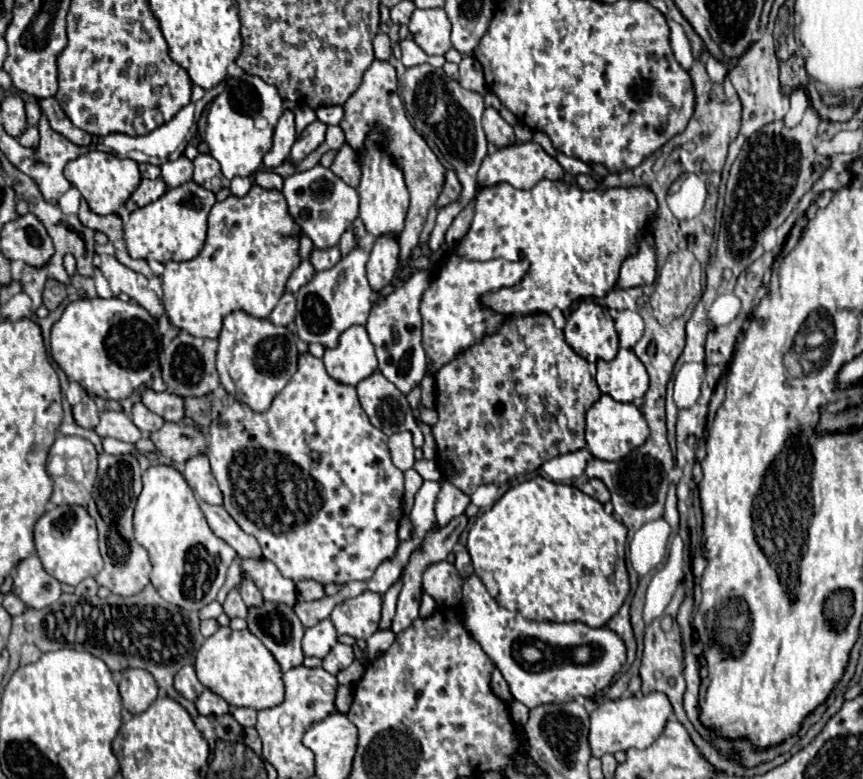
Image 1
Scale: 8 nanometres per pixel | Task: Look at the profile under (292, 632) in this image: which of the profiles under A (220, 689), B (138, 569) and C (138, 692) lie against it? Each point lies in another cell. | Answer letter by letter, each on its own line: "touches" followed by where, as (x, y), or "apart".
A: touches (267, 648)
B: apart
C: apart

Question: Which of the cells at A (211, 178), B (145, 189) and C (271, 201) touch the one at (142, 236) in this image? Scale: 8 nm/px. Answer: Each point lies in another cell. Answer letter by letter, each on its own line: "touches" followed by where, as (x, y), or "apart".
A: touches (204, 187)
B: touches (150, 202)
C: touches (203, 243)

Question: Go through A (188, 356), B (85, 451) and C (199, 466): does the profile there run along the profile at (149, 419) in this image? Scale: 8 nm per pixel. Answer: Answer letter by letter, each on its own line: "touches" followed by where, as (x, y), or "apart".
A: apart
B: apart
C: apart

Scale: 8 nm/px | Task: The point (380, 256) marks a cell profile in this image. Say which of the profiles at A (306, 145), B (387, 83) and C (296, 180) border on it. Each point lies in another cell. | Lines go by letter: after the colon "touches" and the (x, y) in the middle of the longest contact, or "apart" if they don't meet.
A: apart
B: touches (399, 249)
C: apart

